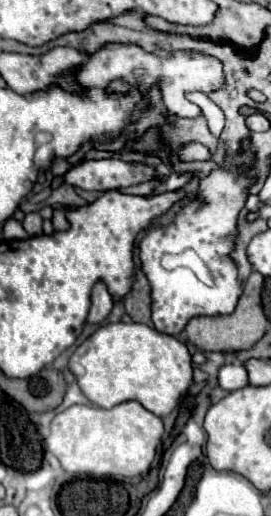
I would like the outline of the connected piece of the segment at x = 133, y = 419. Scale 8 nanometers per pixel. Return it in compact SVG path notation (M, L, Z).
M137 400L121 402L109 410L75 404L55 414L47 446L71 474L133 478L144 477L149 472L161 436L163 420L145 410Z

